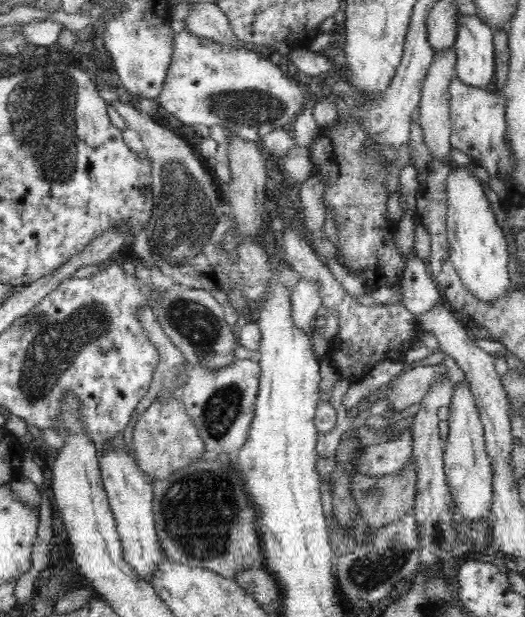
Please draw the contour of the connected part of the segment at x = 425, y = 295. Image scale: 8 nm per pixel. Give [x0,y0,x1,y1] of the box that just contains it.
[398,254,442,314]

